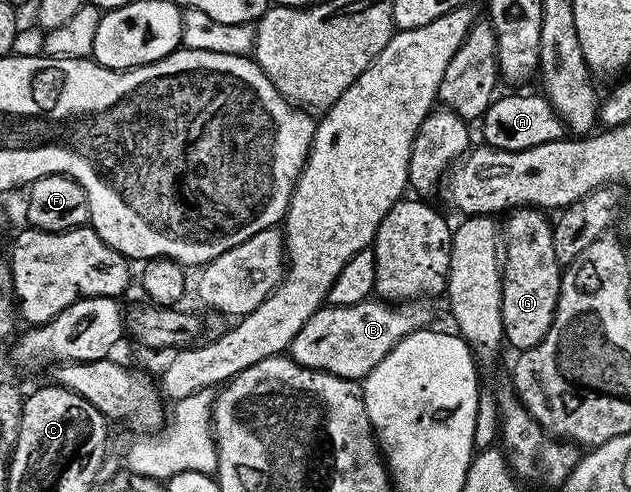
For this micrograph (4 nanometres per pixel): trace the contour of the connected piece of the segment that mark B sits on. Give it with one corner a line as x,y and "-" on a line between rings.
378,298
362,300
353,306
332,308
324,306
297,330
289,355
301,366
328,372
346,380
362,381
405,338
414,332
424,331
431,320
430,303
422,299
387,303

